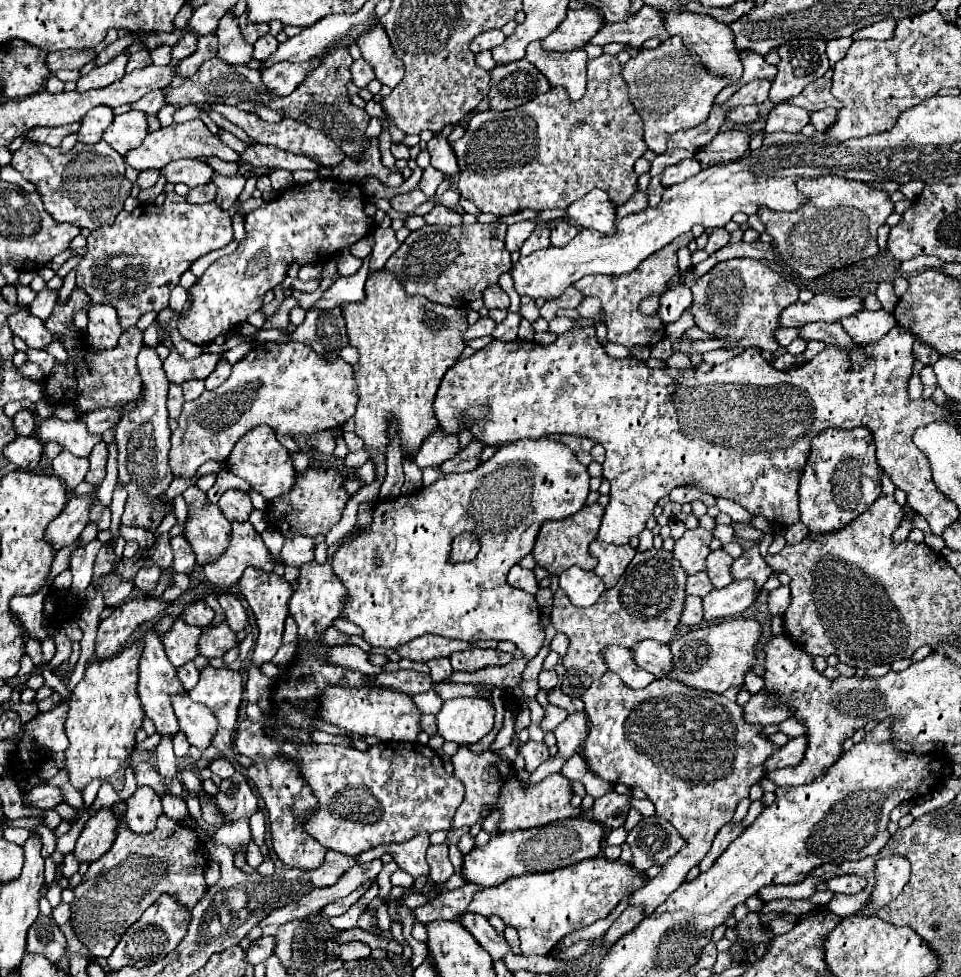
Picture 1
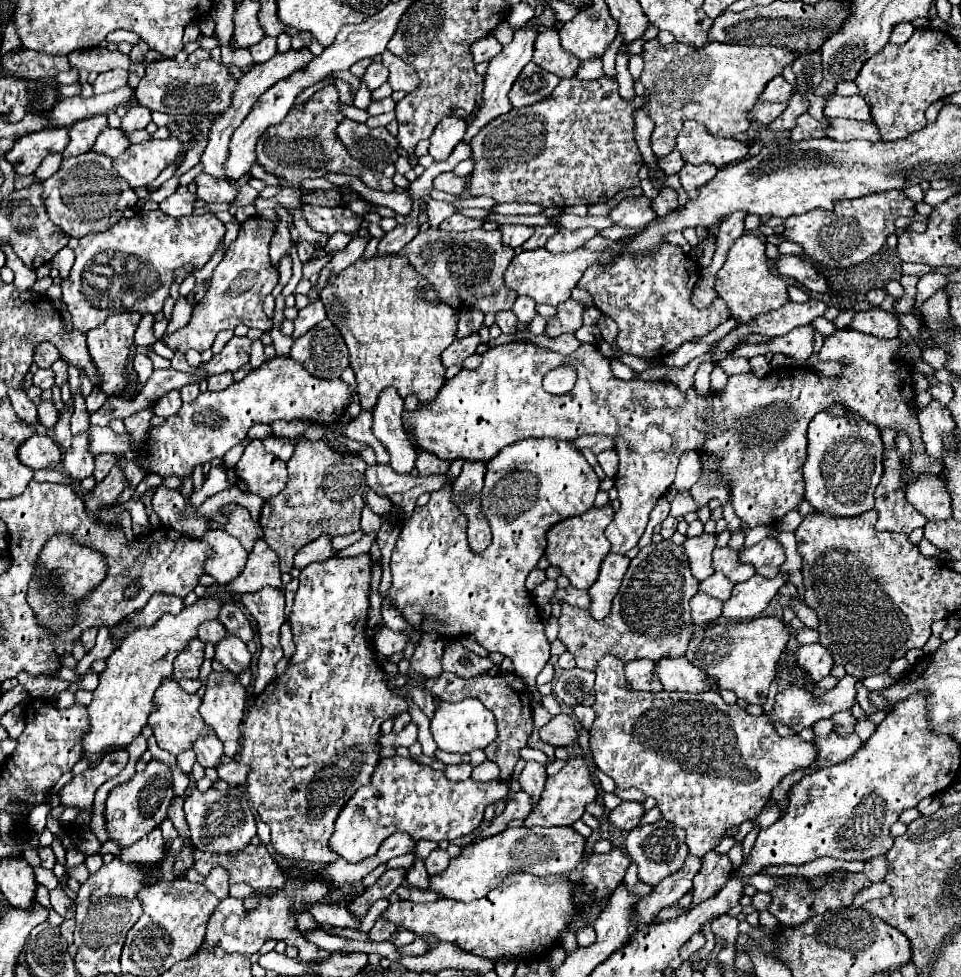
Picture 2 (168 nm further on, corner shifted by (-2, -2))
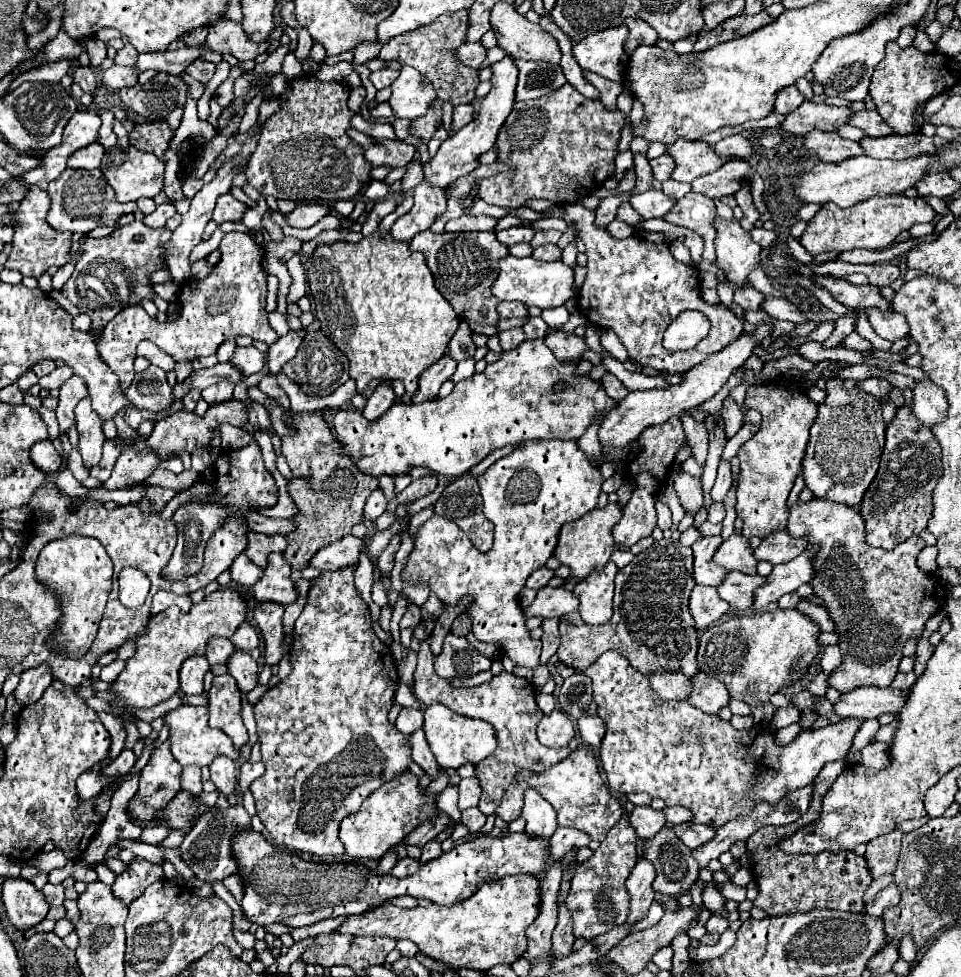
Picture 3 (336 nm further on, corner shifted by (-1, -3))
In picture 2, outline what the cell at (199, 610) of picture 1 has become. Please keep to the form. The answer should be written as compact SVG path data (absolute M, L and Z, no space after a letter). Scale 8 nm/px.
M207 621L199 627L199 639L203 643L211 643L211 645L217 645L219 639L227 637L227 631L225 627L219 623L219 621Z

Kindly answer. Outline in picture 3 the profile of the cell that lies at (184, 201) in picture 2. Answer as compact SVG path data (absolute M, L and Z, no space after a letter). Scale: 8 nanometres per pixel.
M164 202L164 204L160 204L150 216L144 218L144 224L150 226L150 228L160 228L160 226L164 226L174 214L176 214L176 206L174 206L172 202Z

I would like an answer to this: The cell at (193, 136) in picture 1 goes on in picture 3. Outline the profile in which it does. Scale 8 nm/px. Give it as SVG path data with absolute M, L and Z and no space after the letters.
M128 146L124 150L114 148L112 152L108 150L102 160L100 170L106 176L106 180L110 182L110 186L116 190L118 202L138 200L142 196L154 198L162 190L162 184L164 184L164 162L154 152L142 152L134 146Z

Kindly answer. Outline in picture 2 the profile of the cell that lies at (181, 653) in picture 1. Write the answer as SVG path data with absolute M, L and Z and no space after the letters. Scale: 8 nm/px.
M193 639L175 659L175 671L173 671L173 679L197 679L199 677L199 669L203 663L203 651L205 645L199 639Z

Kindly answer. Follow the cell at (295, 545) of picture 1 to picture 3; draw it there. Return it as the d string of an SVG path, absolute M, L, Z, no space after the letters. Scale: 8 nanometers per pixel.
M348 534L336 542L320 548L314 554L314 558L310 560L310 566L318 568L318 570L338 570L338 568L344 568L350 564L356 566L362 544L364 544L362 538Z

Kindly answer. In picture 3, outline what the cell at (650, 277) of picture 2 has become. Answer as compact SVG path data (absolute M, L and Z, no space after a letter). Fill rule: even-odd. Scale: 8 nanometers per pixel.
M580 202L566 206L564 220L576 224L578 238L582 238L586 244L588 274L584 286L580 288L580 312L592 324L614 330L614 334L626 346L630 360L638 362L640 366L682 374L694 368L694 364L702 362L706 354L718 352L722 344L728 344L744 330L744 324L728 306L712 306L702 298L698 270L678 262L668 244L654 244L638 236L616 240L604 228L594 226L594 212L586 210ZM684 310L700 310L706 314L710 320L710 332L690 350L666 350L662 346L662 336L668 324Z

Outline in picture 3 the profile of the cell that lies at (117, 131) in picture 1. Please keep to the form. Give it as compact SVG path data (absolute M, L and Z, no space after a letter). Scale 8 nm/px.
M92 142L86 148L80 148L78 152L74 152L74 156L70 156L70 164L68 168L84 168L84 170L94 170L100 168L102 156L104 156L106 148L98 142Z

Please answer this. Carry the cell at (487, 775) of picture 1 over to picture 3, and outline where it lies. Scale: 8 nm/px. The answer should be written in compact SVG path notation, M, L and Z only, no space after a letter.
M588 748L574 750L566 760L558 762L554 768L548 768L546 772L532 776L530 780L512 783L503 796L500 806L496 809L496 815L507 823L517 819L521 815L523 792L528 788L536 788L542 796L548 796L548 802L558 814L558 826L570 826L570 828L584 830L590 834L592 840L604 840L608 830L622 818L620 802L606 788L598 772L596 756Z

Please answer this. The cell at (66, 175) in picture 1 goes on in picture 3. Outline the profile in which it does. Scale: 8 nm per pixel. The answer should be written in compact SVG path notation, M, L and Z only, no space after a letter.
M66 168L56 180L52 180L52 182L48 184L48 190L46 190L46 192L48 192L48 196L52 198L52 206L50 206L50 210L48 210L48 222L50 222L50 226L52 226L54 230L58 230L58 232L68 230L68 232L88 234L88 232L92 232L92 230L98 228L98 226L114 226L124 214L136 210L136 202L126 202L126 204L122 204L122 202L114 200L114 190L112 190L112 186L106 182L106 178L102 176L102 170L100 170L100 168L98 168L98 170L74 170L74 168Z

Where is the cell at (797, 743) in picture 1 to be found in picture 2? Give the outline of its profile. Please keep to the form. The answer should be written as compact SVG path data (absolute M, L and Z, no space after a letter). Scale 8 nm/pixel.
M831 733L827 737L815 737L813 741L819 745L819 757L813 763L813 767L827 767L841 763L843 759L849 759L859 747L863 747L863 741L855 733L849 733L845 737Z

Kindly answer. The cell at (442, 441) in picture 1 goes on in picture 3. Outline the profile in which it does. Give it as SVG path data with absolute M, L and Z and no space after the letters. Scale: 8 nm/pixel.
M430 474L430 476L422 476L418 480L412 480L412 484L408 488L404 488L400 494L396 494L388 506L386 506L386 512L394 512L398 506L406 504L406 502L412 502L420 496L426 496L430 492L434 492L438 486L438 474Z

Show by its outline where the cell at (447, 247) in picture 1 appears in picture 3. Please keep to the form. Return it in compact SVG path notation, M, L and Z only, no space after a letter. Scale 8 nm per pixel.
M430 230L418 232L410 240L412 250L420 250L426 258L426 264L436 280L436 288L440 294L452 304L454 312L460 318L468 318L476 324L490 324L498 322L498 298L490 292L494 284L494 276L498 276L498 262L506 258L508 246L498 242L494 232L442 232L434 234Z

